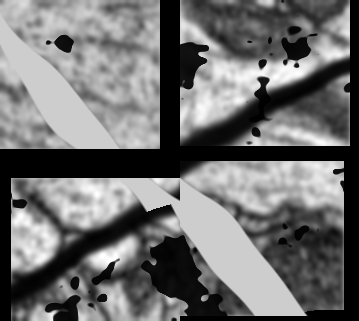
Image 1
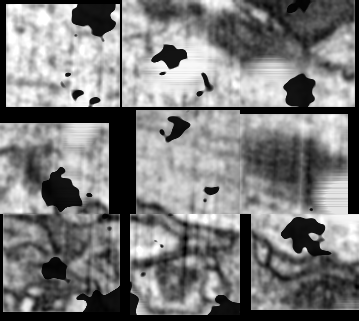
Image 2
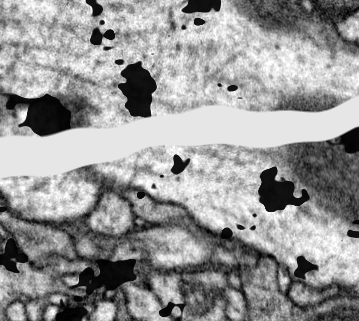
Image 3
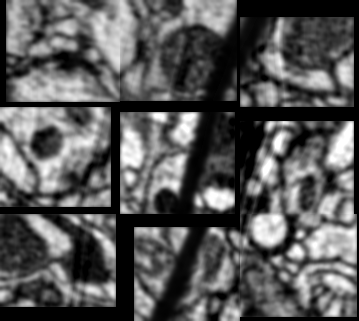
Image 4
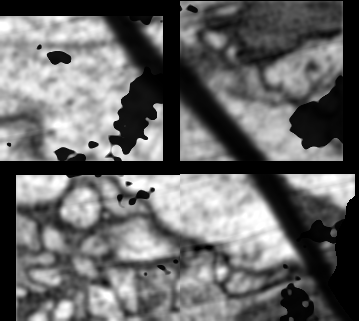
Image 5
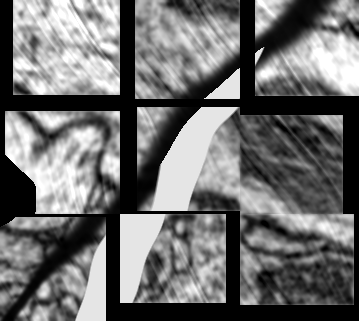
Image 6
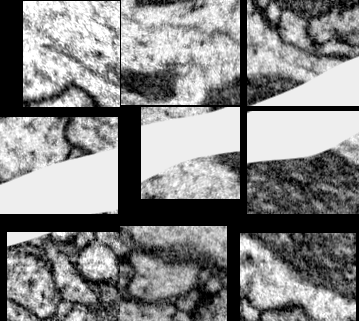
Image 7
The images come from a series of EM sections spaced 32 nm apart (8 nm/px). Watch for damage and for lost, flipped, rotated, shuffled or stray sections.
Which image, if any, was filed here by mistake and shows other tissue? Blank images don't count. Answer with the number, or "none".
4

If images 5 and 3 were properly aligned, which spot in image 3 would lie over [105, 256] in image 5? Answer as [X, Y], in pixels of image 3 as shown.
[143, 259]

